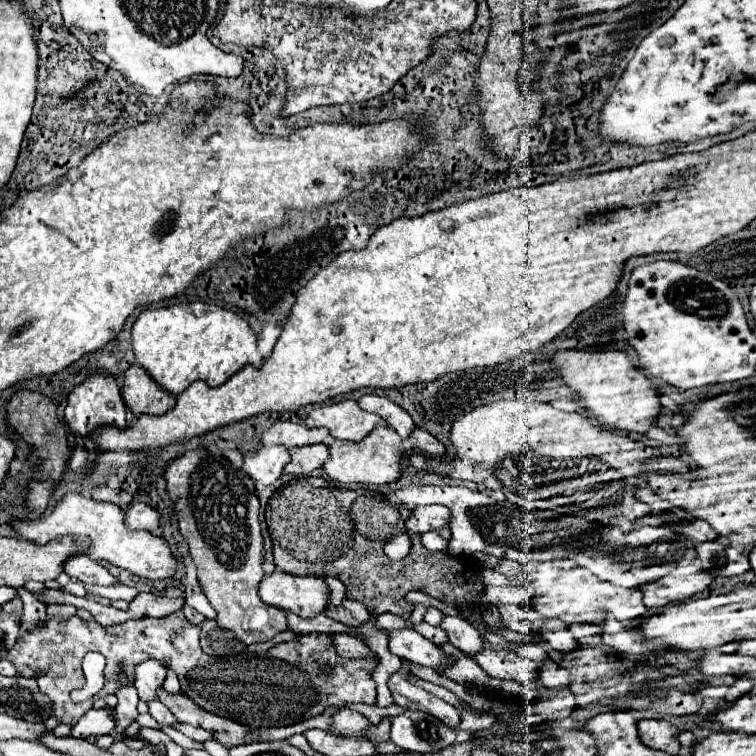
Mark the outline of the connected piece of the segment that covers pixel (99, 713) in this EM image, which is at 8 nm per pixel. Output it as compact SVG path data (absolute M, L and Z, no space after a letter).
M91 709L87 711L77 725L73 727L71 737L87 739L91 735L109 735L115 727L115 715L109 709Z

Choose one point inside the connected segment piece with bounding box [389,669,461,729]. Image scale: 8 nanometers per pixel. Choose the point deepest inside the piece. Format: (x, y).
(404, 692)

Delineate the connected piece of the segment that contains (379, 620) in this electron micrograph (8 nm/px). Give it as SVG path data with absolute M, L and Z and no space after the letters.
M381 613L375 617L375 629L377 631L395 631L395 629L403 629L405 627L405 619L391 615L391 613Z

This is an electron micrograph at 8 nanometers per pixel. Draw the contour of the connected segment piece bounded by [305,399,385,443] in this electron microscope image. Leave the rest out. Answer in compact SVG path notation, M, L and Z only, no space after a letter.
M341 401L333 405L315 407L307 419L307 427L327 427L333 439L341 441L361 441L367 437L375 427L385 425L385 421L373 413L359 409L357 401Z

